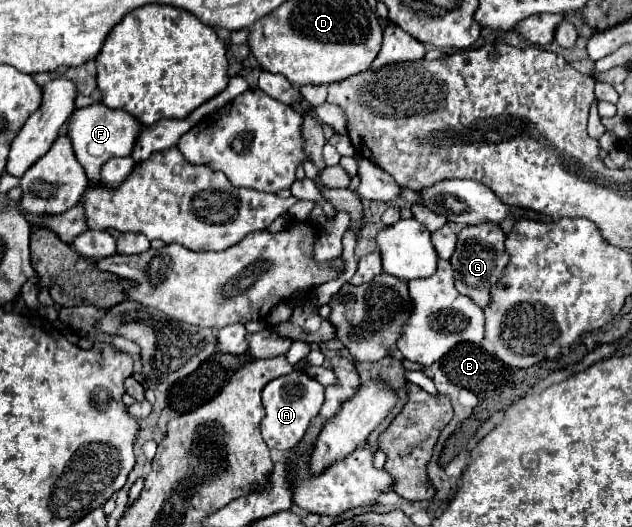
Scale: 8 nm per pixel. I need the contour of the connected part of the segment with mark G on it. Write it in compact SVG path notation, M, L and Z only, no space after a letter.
M482 223L482 225L464 227L458 235L458 245L456 245L456 251L450 259L452 269L454 269L456 291L470 297L482 309L488 307L490 289L492 289L492 285L496 285L496 281L500 279L500 275L508 263L508 253L504 251L504 239L506 237L496 223Z

